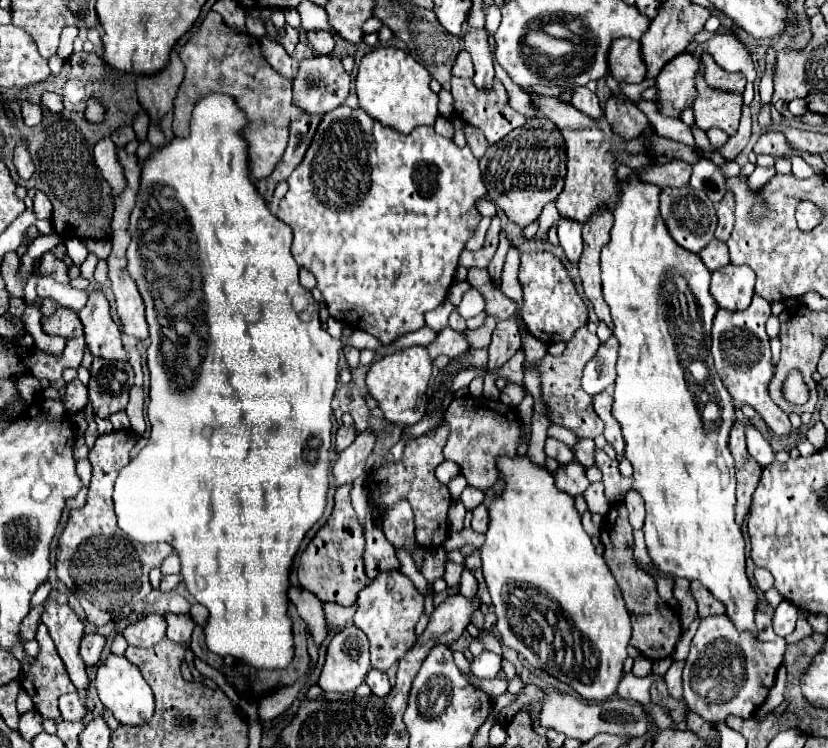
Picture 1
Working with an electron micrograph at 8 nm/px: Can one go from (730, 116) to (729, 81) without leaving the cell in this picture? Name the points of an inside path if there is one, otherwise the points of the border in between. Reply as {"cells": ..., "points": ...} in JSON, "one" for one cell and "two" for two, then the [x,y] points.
{"cells":"two","points":[[702,70],[704,70],[704,76],[707,80],[709,87],[716,88],[716,90],[721,90],[724,92],[735,92],[737,95],[742,95]]}

